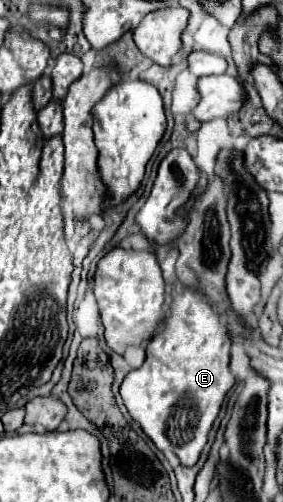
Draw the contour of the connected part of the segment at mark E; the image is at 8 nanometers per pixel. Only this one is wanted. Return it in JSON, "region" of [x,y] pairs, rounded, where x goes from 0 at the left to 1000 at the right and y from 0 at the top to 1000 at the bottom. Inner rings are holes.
{"region":[[[650,576],[643,588],[615,584],[601,627],[587,631],[572,659],[551,663],[516,691],[509,727],[459,739],[424,767],[424,787],[459,831],[495,843],[502,859],[544,878],[565,898],[608,898],[650,930],[686,930],[707,914],[707,902],[735,882],[735,867],[777,823],[799,783],[827,767],[827,747],[806,735],[813,687],[820,679],[806,671],[806,655],[792,651],[763,620],[735,608],[735,600],[678,576]]]}

